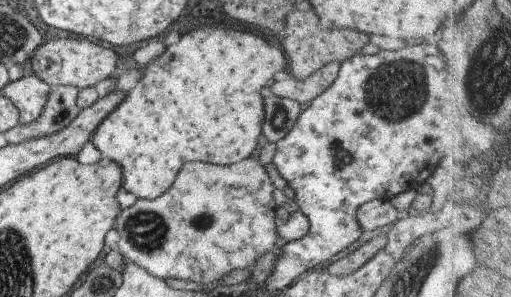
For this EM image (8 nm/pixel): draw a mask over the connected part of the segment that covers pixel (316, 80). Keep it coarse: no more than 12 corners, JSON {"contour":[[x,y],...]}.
{"contour":[[339,61],[305,79],[275,82],[275,96],[303,106],[333,84]]}

